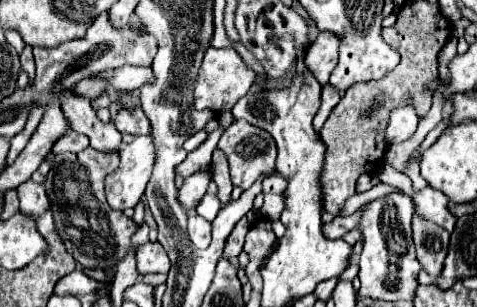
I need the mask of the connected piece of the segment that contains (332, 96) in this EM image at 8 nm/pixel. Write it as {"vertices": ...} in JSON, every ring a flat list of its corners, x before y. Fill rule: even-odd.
{"vertices":[[330,83,324,87,324,91,322,91,322,105,320,105,320,109,318,109,316,117,314,117,314,127,316,127,316,129,320,129,320,127,324,125,324,121,328,119,328,115,330,115,330,111,332,111,332,107,338,105,340,97,342,97,342,95,340,95]]}

